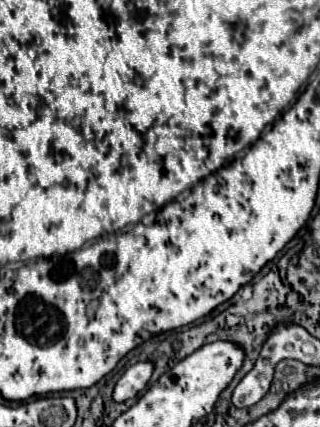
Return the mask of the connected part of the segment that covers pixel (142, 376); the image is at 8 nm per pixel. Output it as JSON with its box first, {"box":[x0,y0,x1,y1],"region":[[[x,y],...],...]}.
{"box":[114,360,154,402],"region":[[[146,360],[146,362],[138,362],[134,366],[130,366],[122,376],[120,380],[116,382],[116,388],[114,388],[114,400],[116,402],[126,402],[130,398],[136,398],[138,392],[142,392],[150,380],[154,372],[154,362]]]}

